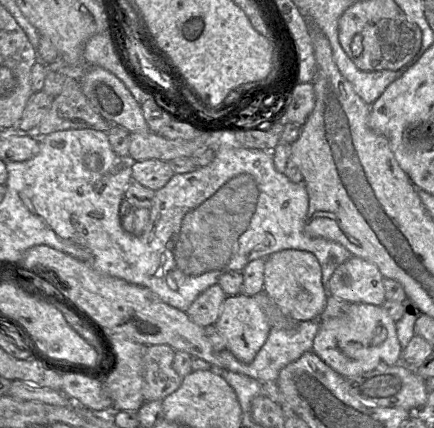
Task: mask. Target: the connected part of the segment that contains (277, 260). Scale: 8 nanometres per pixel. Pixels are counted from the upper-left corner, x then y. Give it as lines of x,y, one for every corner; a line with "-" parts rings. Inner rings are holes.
295,249
281,250
265,259
263,290
294,322
318,319
329,295
323,287
322,270
317,257
309,251

